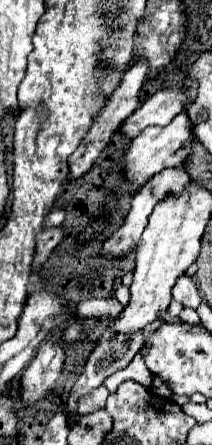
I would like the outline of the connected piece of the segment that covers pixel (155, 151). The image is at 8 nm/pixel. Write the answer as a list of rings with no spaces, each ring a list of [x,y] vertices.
[[[187,112],[177,114],[167,126],[147,126],[141,134],[135,136],[129,152],[125,154],[125,162],[127,162],[125,178],[135,186],[143,186],[153,174],[159,174],[163,168],[179,166],[191,152],[191,144],[195,140],[193,126],[195,122],[191,122]]]

